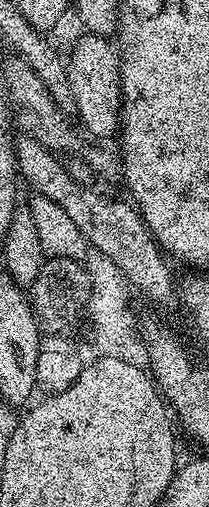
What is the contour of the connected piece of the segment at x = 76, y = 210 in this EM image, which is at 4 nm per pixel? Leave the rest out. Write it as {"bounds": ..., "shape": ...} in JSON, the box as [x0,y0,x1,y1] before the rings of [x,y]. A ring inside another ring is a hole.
{"bounds":[16,135,175,303],"shape":[[[21,135],[16,140],[17,169],[22,180],[25,179],[37,190],[36,194],[43,199],[55,201],[59,209],[71,217],[71,221],[83,233],[90,248],[105,253],[119,265],[129,279],[130,288],[142,291],[155,303],[169,303],[175,299],[175,275],[169,272],[170,260],[166,252],[157,245],[157,238],[143,221],[141,212],[132,202],[124,203],[121,199],[108,199],[100,195],[93,187],[79,185],[71,177],[68,166],[60,163],[54,152],[48,151],[32,135]],[[166,259],[166,260],[165,260]],[[169,262],[169,263],[168,263]]]}

